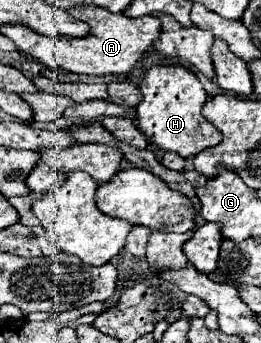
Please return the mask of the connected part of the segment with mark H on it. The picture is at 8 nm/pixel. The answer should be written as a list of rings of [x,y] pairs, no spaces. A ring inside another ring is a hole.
[[[152,66],[144,76],[140,90],[144,98],[136,106],[138,130],[152,146],[190,158],[222,140],[222,134],[202,116],[202,106],[208,96],[196,74],[190,70],[182,66]]]

